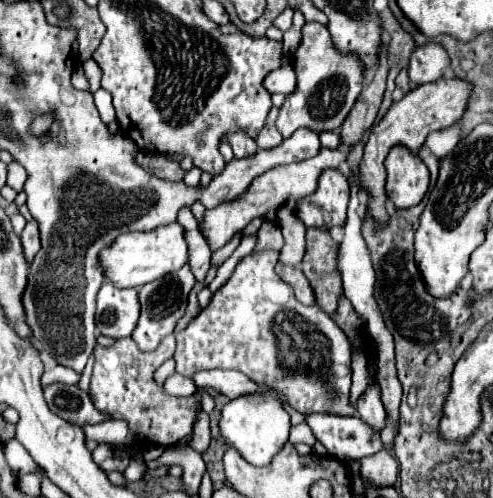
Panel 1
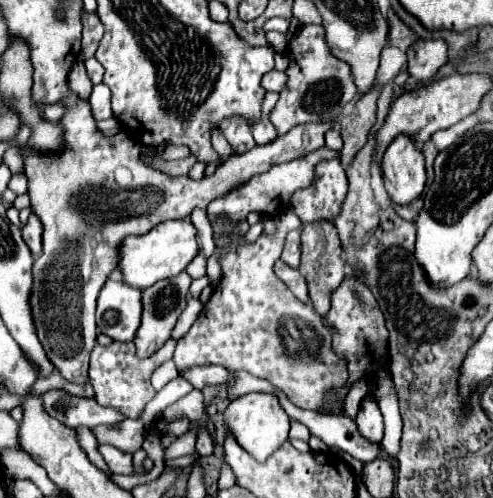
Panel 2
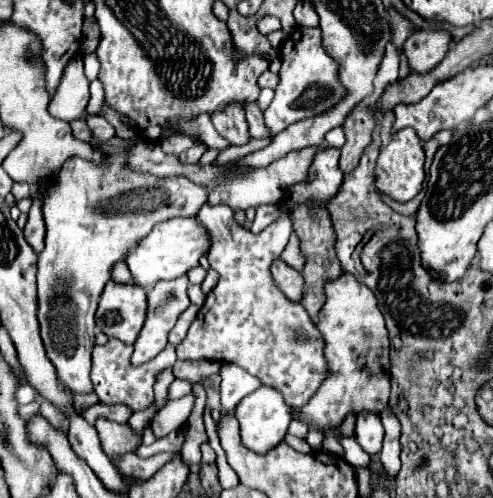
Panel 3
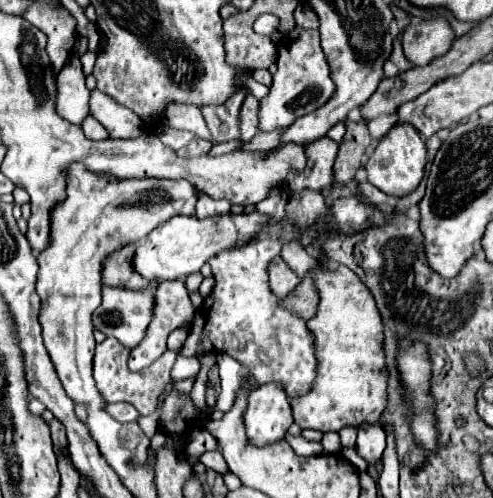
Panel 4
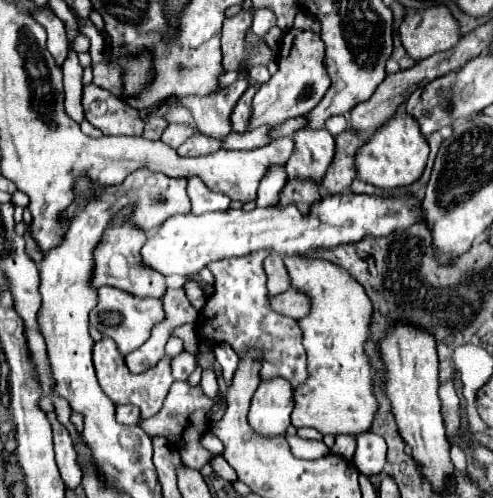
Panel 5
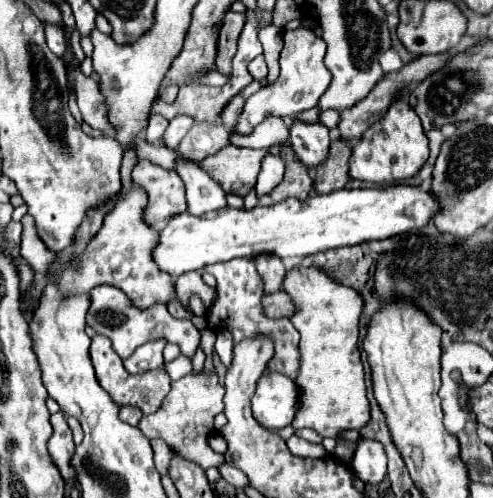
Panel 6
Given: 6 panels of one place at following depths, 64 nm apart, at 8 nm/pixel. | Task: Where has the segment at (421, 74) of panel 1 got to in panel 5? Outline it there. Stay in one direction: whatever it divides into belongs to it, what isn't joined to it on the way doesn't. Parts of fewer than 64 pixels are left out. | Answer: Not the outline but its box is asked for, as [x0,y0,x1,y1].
[398,6,460,60]

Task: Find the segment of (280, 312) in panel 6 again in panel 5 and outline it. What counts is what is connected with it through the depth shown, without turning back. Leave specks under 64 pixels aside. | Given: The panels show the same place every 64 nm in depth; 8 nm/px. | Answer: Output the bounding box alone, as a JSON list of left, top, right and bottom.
[270,288,310,320]

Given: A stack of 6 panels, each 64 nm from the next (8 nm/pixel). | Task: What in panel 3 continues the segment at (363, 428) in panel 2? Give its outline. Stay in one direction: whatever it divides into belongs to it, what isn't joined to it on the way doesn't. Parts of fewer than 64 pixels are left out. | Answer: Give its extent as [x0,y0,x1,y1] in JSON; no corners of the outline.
[356,414,384,456]

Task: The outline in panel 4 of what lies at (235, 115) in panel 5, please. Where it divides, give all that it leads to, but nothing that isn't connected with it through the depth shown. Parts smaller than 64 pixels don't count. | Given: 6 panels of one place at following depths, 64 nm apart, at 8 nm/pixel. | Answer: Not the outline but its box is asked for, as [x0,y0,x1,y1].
[240,92,258,142]

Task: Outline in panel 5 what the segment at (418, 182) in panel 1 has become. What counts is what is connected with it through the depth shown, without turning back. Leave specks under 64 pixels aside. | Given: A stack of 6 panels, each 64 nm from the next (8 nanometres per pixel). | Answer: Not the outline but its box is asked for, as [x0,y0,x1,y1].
[356,108,428,190]

